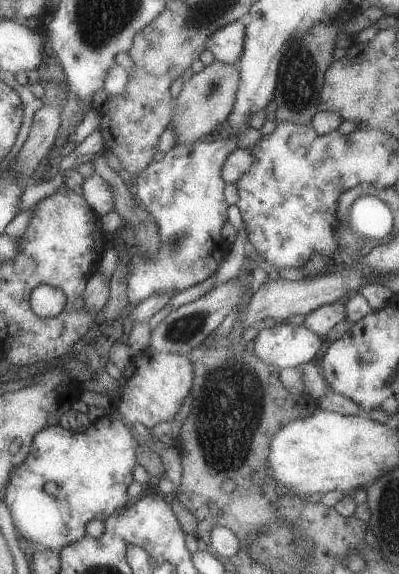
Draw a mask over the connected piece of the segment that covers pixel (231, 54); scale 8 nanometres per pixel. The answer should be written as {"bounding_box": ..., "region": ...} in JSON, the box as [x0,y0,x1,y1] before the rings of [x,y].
{"bounding_box":[208,19,248,70],"region":[[[248,19],[233,22],[221,28],[209,38],[208,50],[212,51],[220,61],[236,64],[241,70],[242,56],[246,52],[248,42]]]}

